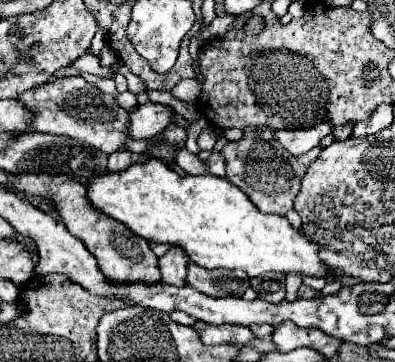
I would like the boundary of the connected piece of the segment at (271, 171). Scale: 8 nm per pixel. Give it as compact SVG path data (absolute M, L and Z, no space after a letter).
M245 127L243 137L239 141L229 141L223 149L221 155L225 157L225 171L227 179L237 185L259 211L265 213L277 213L285 215L289 209L293 209L293 201L299 193L301 179L311 165L313 159L321 153L321 145L311 149L309 153L303 155L291 155L287 153L279 141L275 139L275 131L269 127Z

